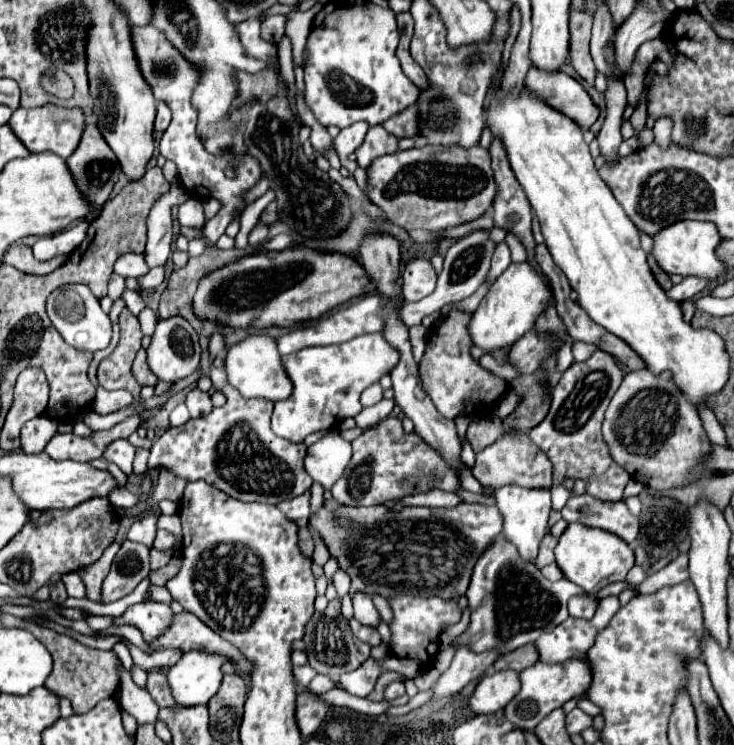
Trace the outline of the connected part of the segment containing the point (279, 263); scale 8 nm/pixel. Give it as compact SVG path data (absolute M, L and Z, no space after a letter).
M310 247L258 251L204 277L194 293L194 313L200 319L232 327L290 327L298 321L318 319L326 311L362 297L368 285L372 279L364 267L342 253L318 253Z

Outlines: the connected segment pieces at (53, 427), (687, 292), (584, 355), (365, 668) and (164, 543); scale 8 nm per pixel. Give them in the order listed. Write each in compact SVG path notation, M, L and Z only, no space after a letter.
M36 417L22 427L20 449L24 453L42 453L48 441L58 433L58 423L48 417Z
M690 275L690 277L684 277L682 283L674 285L670 291L668 291L668 297L676 303L682 303L682 301L688 301L688 299L694 299L698 293L702 293L706 287L710 285L708 279L704 277L696 277L696 275Z
M576 341L576 343L572 345L572 353L574 353L574 359L576 359L576 361L588 359L594 351L596 351L596 345L594 345L594 343L580 343L580 341Z
M368 659L356 671L342 675L338 687L356 695L356 697L368 697L374 689L374 683L376 683L380 671L382 671L382 665L376 663L374 659Z
M158 531L158 535L156 535L156 543L154 543L154 549L158 549L158 551L168 551L168 549L172 549L176 545L176 537L172 535L172 533L168 533L168 531Z

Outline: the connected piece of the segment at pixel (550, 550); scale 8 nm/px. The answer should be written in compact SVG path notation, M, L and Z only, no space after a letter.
M546 535L546 537L544 537L544 543L540 543L540 555L538 555L538 559L536 559L536 567L538 567L538 569L554 563L554 547L556 547L556 543L558 543L558 541L556 541L552 535Z

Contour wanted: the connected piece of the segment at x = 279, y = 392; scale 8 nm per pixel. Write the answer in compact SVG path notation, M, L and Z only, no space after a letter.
M248 335L242 341L230 345L224 359L224 369L228 383L236 387L244 397L264 397L270 401L278 401L292 393L292 383L288 383L288 377L280 367L276 343L268 335Z

